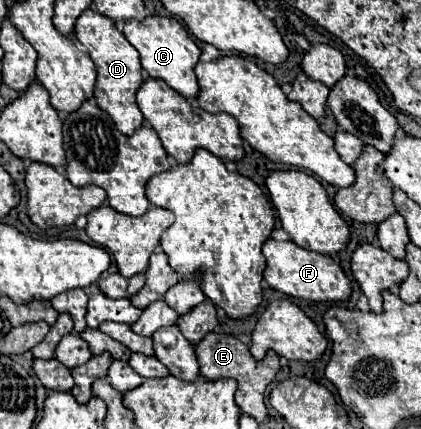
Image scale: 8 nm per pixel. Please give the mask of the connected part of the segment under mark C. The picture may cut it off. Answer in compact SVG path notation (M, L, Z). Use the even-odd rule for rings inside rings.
M147 16L143 20L127 20L123 28L125 38L135 46L141 56L141 66L147 70L151 78L163 78L173 90L177 90L185 98L195 98L199 92L195 78L195 64L199 62L199 46L189 38L183 24L175 18L167 16Z

